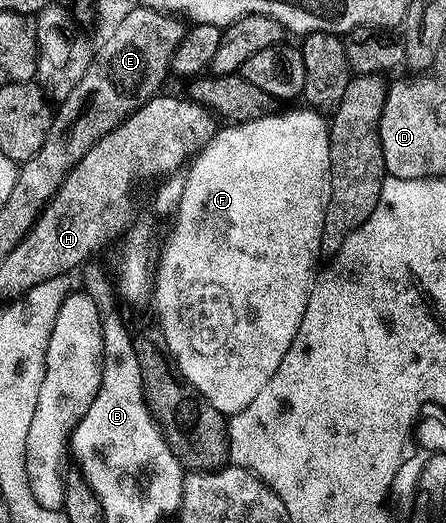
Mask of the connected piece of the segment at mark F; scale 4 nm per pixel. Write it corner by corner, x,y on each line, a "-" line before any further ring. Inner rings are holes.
312,108
303,109
304,110
288,110
285,114
273,112
267,114
265,118
250,120
249,122
242,122
239,124
228,124
217,131
215,137
204,146
203,150
200,151
187,167
186,173
184,174
185,188
182,192
181,203
174,215
176,227
173,228
172,235
168,238
168,243
166,241
163,243
159,262
156,266
154,303
156,302
156,314
160,317
160,319
158,319
158,325
160,331
166,336
166,344
170,344
172,358
176,361
176,366
182,372
182,376
186,376
186,380
190,385
193,386
218,413
225,416
231,416
238,412
242,412
242,408
246,408
246,404
251,404
254,400
254,396
258,396
258,392
262,392
262,388
266,388
266,384
270,384
270,376
274,376
274,372
278,372
278,364
282,364
282,356
286,356
286,351
289,350
290,344
294,344
294,336
298,336
298,327
302,325
302,316
306,313
308,297
310,296
310,292
312,291
318,273
318,265
316,266
316,261
321,261
322,258
320,253
320,245
322,244
322,224
326,220
326,208
328,207
328,201
330,200
330,176
332,175
330,172
330,140
328,139
329,123
326,121
323,113
317,112

